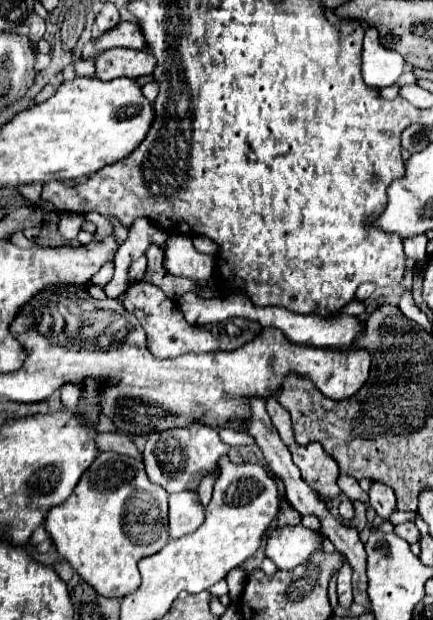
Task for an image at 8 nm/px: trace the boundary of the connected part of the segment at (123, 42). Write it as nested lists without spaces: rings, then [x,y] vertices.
[[[119,22],[115,30],[109,30],[107,34],[99,36],[95,40],[97,50],[109,50],[109,48],[133,48],[133,50],[143,50],[147,46],[143,32],[139,24],[133,22]]]

